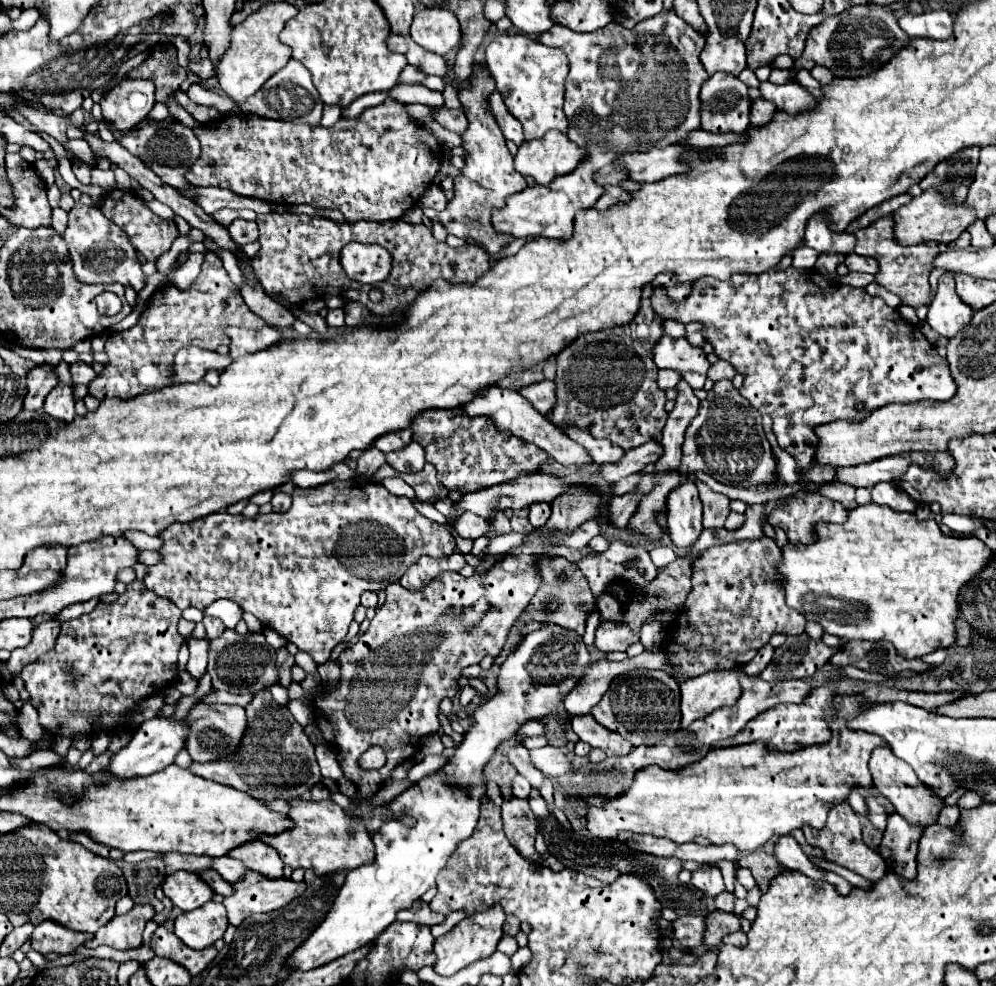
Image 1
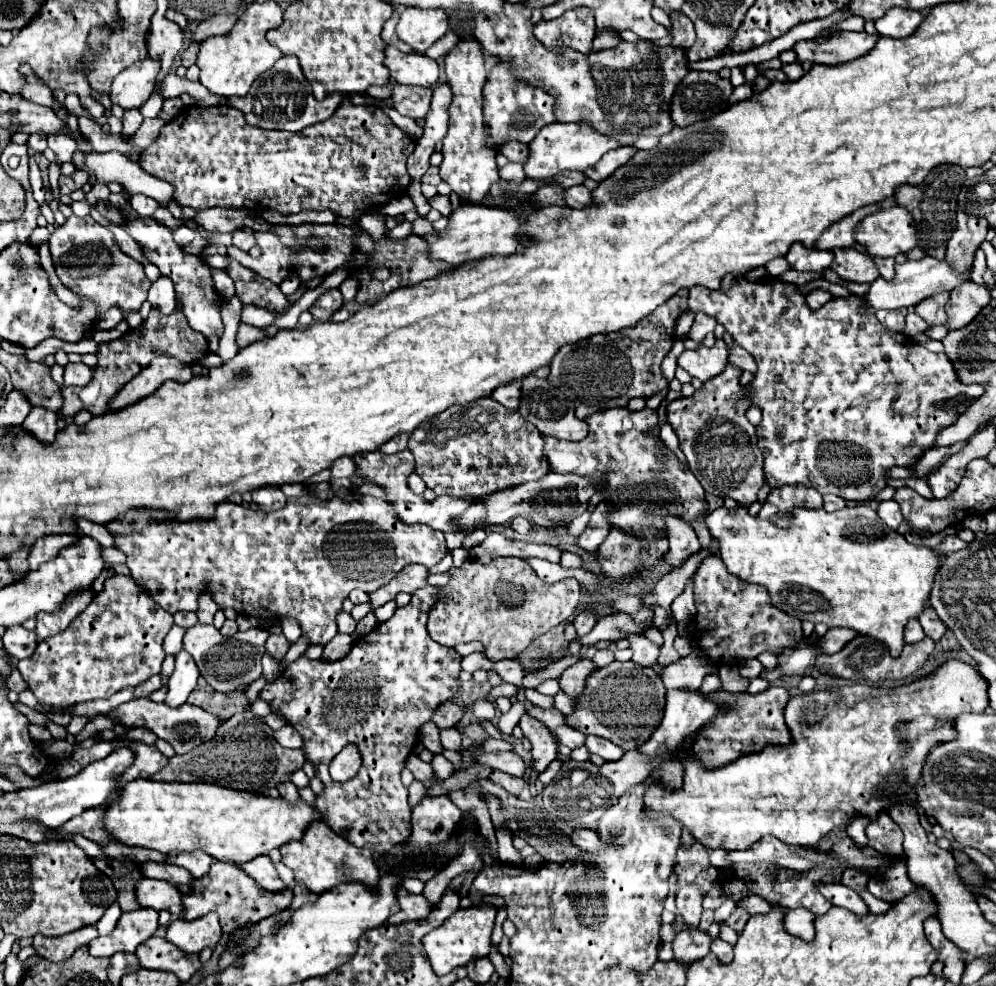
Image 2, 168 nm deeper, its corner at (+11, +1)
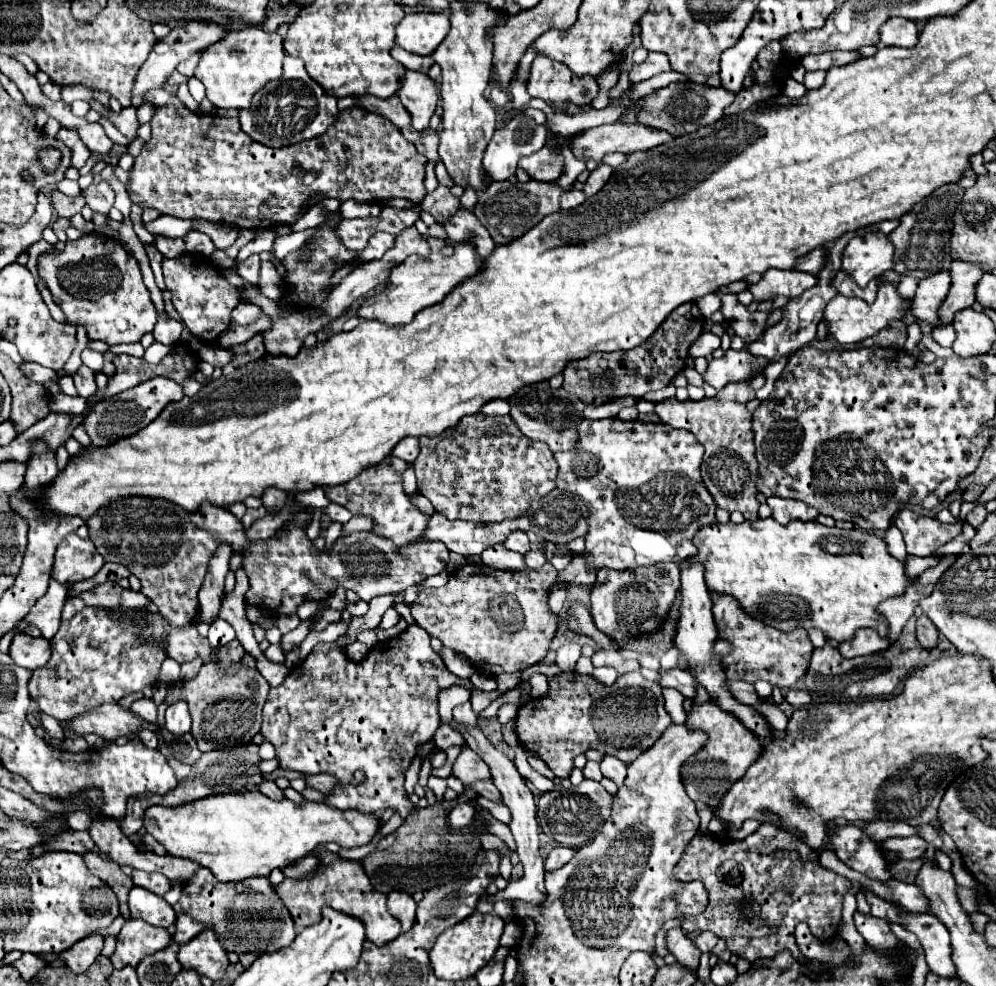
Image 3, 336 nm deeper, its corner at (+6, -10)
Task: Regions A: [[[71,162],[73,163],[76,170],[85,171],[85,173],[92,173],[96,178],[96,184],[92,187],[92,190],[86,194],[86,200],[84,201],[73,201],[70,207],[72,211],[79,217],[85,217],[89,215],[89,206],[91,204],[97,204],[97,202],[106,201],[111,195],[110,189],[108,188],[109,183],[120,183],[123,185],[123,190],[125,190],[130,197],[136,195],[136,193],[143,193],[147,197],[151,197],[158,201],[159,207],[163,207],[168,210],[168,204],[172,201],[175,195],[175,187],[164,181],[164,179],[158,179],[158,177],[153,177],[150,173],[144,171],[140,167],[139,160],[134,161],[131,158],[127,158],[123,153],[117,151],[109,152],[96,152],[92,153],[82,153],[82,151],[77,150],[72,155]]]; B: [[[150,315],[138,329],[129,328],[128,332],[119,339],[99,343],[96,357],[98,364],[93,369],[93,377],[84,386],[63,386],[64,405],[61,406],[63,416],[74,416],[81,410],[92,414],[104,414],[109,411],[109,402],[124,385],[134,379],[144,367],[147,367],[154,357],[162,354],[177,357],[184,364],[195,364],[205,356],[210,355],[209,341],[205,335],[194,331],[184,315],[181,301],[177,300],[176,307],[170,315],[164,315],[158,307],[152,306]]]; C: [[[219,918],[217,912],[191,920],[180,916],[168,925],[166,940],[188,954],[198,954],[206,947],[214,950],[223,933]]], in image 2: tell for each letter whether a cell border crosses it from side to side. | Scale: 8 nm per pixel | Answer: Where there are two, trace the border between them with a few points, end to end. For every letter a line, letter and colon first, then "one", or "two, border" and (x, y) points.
A: one
B: one
C: one

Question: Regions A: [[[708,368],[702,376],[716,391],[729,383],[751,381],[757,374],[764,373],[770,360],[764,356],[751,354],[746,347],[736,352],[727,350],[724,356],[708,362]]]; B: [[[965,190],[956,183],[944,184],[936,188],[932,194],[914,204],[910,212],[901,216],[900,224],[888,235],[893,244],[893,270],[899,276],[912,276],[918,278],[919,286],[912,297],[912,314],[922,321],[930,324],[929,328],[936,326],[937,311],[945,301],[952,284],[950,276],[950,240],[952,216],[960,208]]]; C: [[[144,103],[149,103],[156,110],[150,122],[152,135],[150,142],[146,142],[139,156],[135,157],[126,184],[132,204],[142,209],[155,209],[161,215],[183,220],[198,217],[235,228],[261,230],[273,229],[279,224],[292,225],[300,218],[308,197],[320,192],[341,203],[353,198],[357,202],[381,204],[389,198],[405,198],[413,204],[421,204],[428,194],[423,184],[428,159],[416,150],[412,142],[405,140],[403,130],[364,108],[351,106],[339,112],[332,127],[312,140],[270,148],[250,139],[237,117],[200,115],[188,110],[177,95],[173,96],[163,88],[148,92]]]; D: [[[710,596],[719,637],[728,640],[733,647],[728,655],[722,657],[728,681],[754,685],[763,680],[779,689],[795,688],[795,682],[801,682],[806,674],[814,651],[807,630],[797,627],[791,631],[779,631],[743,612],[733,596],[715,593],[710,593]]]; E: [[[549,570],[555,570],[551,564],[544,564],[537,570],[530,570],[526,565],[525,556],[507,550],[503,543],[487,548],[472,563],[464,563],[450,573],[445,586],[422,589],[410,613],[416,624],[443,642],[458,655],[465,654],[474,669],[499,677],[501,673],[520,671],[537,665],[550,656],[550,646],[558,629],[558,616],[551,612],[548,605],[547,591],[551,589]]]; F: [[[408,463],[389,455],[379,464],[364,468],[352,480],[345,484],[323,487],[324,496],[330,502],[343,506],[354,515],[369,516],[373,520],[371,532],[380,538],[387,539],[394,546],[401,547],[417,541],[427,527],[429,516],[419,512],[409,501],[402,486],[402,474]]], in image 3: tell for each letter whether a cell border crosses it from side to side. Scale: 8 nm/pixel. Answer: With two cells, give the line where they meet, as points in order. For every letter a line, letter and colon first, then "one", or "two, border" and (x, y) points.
A: one
B: two, border (949, 270), (943, 269), (933, 272), (923, 277), (920, 281)
C: one
D: one
E: two, border (477, 559), (486, 565), (496, 568), (506, 570), (527, 569)
F: one

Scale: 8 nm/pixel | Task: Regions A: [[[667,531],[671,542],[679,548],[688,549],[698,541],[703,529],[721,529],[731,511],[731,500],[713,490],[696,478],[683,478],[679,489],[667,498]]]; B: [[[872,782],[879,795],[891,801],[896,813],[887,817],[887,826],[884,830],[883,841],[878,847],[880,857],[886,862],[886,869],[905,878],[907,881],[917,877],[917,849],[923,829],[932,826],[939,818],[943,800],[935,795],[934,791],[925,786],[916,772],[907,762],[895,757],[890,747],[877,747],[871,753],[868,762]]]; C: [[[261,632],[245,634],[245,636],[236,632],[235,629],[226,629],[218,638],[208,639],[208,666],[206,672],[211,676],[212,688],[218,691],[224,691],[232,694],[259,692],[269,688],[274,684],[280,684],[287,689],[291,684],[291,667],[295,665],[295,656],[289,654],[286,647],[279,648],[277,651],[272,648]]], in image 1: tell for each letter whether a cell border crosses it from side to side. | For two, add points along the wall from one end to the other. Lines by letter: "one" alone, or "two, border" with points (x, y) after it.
A: two, border (693, 478), (692, 480), (696, 485), (701, 503), (701, 522), (704, 528)
B: two, border (896, 813), (910, 823), (919, 825), (922, 829)
C: two, border (276, 651), (275, 666), (279, 682)

